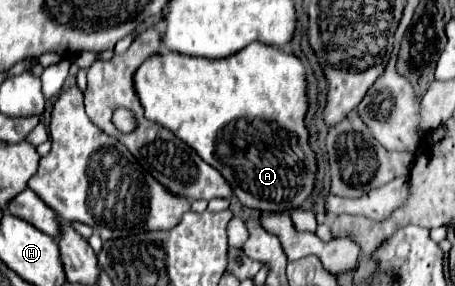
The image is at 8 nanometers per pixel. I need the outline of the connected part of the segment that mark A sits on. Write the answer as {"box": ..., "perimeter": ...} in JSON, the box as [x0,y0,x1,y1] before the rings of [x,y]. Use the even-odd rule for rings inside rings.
{"box":[135,42,317,212],"perimeter":[[[253,42],[241,52],[231,54],[231,58],[221,60],[155,54],[137,70],[135,90],[145,108],[145,116],[167,126],[205,162],[215,166],[243,206],[265,212],[289,212],[291,208],[303,206],[313,194],[317,154],[309,146],[309,130],[305,126],[305,114],[309,110],[307,70],[293,54],[261,42]]]}

